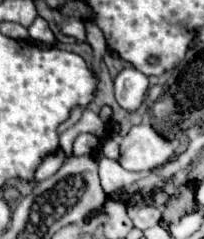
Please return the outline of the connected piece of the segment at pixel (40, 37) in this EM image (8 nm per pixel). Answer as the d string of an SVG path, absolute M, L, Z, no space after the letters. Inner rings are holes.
M37 17L37 19L31 23L31 27L29 27L29 37L31 37L33 41L45 43L45 45L57 45L57 43L59 43L57 37L53 35L53 31L49 29L49 25L47 25L47 21L45 21L43 17Z

